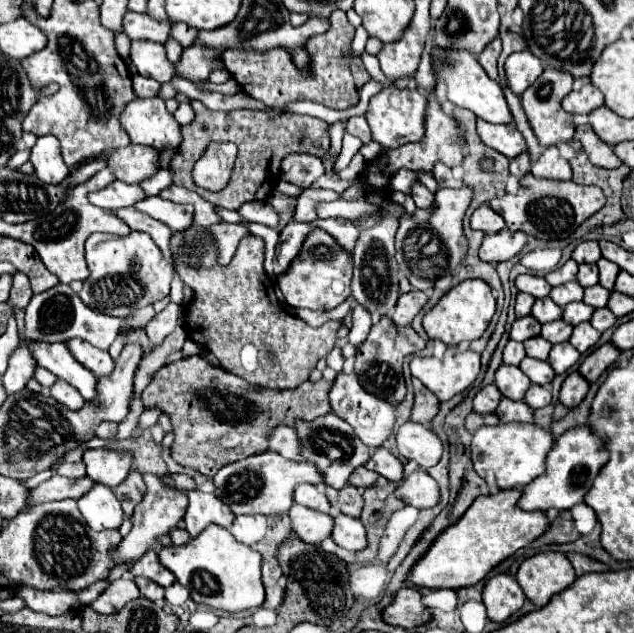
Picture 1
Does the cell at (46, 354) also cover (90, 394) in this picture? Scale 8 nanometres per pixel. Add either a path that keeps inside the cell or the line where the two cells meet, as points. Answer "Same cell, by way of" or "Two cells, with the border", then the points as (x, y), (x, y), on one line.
Same cell, by way of (58, 368)

